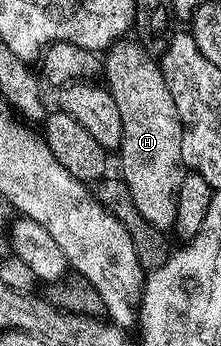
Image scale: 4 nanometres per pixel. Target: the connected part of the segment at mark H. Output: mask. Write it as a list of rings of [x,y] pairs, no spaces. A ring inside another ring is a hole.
[[[121,38],[103,53],[102,80],[118,105],[118,114],[122,114],[122,140],[118,149],[119,175],[130,190],[130,198],[134,198],[134,206],[138,206],[138,214],[142,214],[142,218],[146,218],[150,226],[161,230],[171,229],[176,223],[176,195],[182,179],[180,159],[184,128],[180,124],[174,98],[170,98],[170,90],[166,86],[166,78],[157,57],[151,56],[135,39]]]

